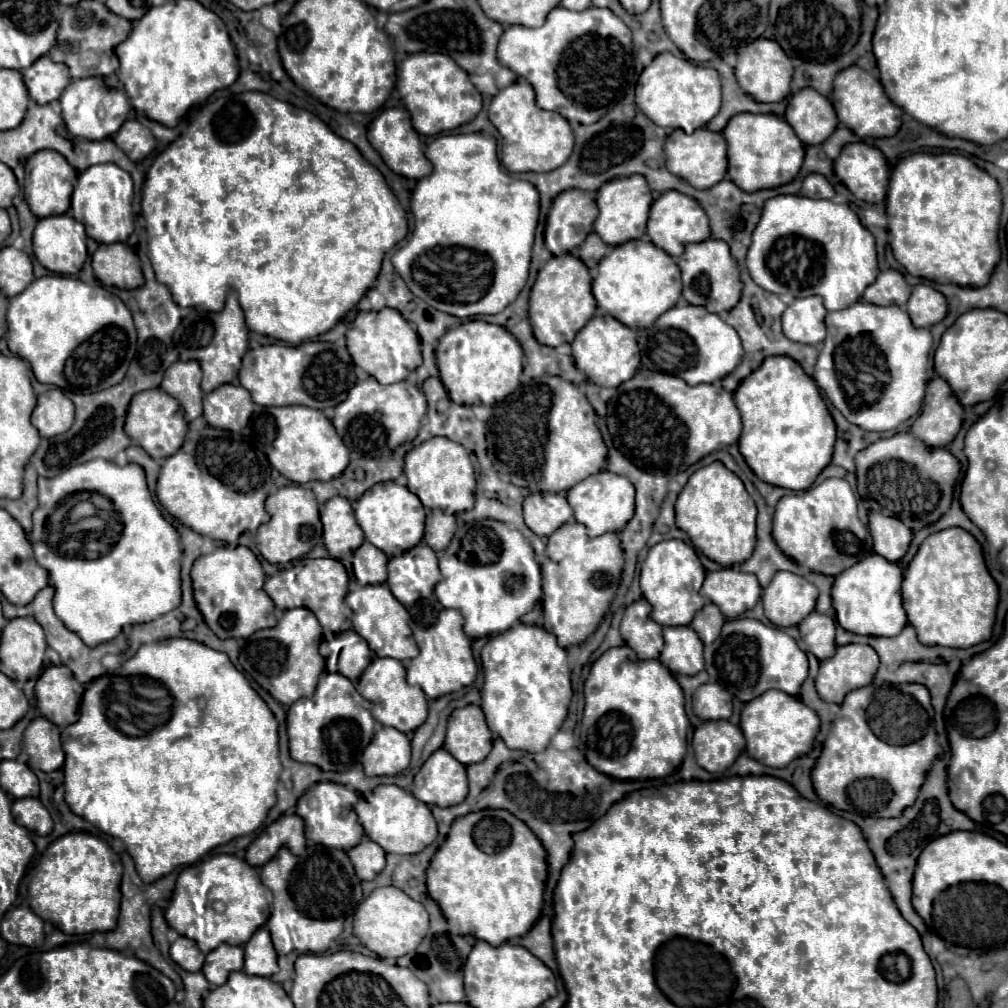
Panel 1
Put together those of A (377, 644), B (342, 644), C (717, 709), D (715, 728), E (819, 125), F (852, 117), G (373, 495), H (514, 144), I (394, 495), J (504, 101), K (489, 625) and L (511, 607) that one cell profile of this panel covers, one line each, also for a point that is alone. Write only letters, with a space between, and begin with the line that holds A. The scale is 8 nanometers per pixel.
A
B
C
D
E
F
G I
H J
K L

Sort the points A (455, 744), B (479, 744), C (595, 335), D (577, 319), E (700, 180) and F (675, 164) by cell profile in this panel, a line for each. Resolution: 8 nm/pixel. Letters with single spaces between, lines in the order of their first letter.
A B
C
D
E F

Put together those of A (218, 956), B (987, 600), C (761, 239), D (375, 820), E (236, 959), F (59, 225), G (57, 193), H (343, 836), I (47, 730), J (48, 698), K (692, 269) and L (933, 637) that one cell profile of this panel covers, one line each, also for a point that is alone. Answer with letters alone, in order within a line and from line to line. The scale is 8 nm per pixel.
A E
B L
C
D
F
G
H
I
J
K

